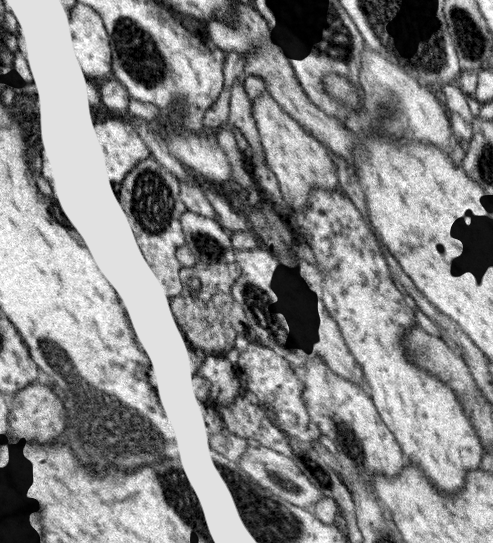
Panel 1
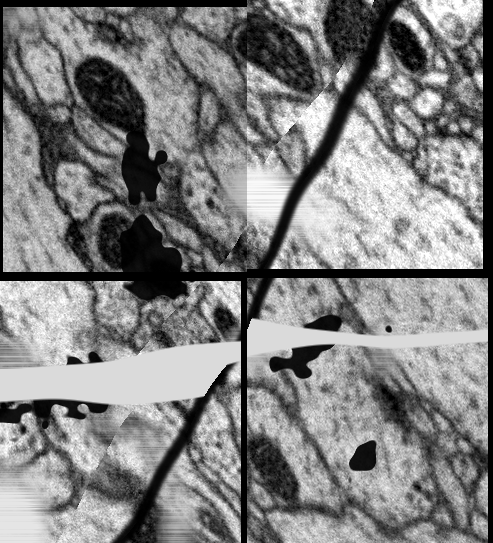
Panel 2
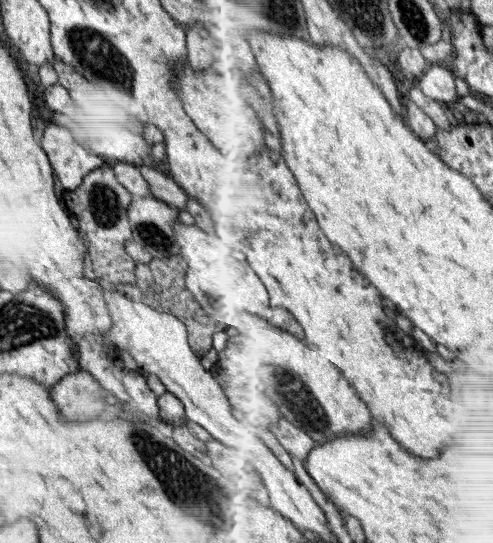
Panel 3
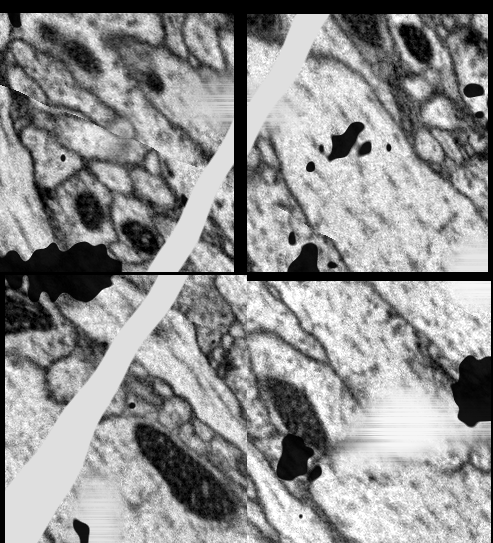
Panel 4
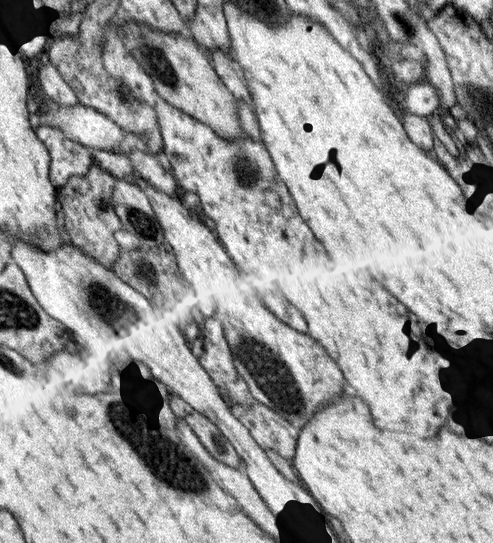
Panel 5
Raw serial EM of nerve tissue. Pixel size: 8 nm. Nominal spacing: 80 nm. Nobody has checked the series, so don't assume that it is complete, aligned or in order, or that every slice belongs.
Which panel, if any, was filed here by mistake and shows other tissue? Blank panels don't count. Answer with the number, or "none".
none

